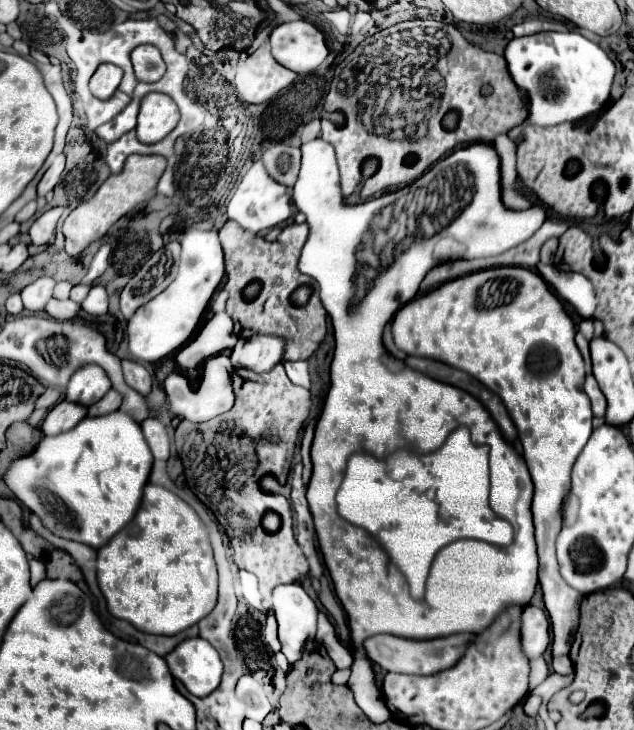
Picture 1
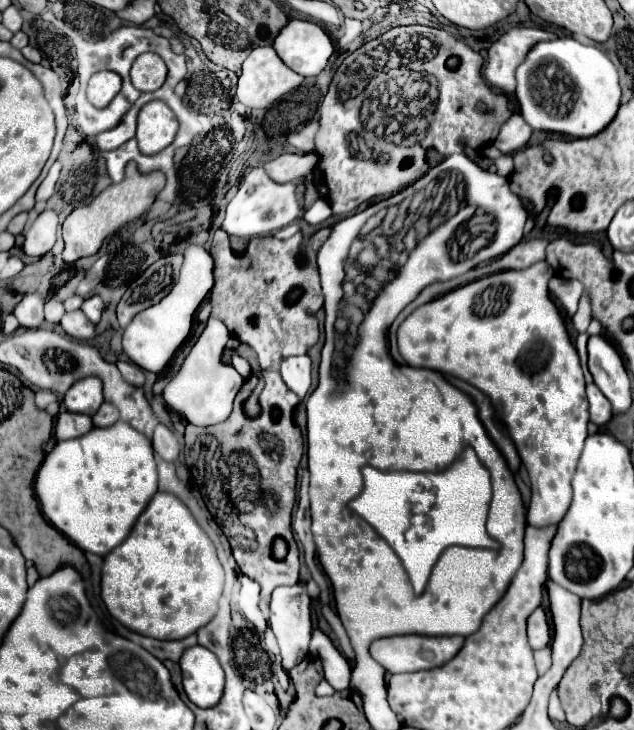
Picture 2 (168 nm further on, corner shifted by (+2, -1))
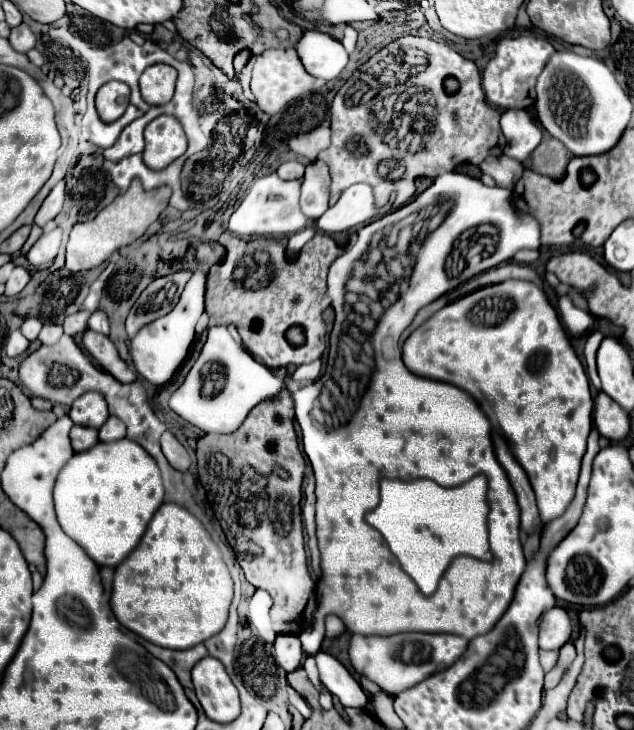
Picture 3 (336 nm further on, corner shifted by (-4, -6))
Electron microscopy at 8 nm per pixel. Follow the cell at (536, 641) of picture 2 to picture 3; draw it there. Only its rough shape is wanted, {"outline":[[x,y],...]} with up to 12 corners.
{"outline":[[561,607],[543,613],[539,647],[561,649],[571,621]]}

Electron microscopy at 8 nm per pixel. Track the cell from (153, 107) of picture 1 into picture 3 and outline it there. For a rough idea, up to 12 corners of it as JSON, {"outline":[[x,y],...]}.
{"outline":[[159,115],[145,129],[143,161],[163,169],[187,149],[181,123]]}

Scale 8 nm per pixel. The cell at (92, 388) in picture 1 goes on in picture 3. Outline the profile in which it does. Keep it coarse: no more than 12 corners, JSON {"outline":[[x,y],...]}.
{"outline":[[83,393],[69,417],[77,425],[99,429],[109,417],[101,393]]}

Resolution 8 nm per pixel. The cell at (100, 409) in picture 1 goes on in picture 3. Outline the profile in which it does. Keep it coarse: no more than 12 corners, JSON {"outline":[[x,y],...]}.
{"outline":[[111,417],[99,429],[99,441],[125,437],[125,425]]}

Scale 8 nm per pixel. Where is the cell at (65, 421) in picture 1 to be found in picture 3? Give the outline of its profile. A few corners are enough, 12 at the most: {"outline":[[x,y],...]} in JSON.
{"outline":[[73,425],[73,451],[93,447],[99,437],[97,429]]}

